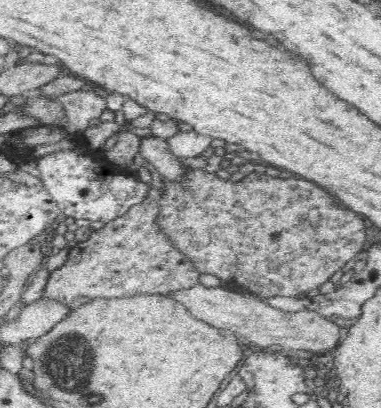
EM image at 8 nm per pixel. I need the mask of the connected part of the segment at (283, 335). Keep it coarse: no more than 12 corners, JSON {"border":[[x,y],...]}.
{"border":[[230,287],[173,292],[195,318],[253,346],[327,354],[334,318]]}

